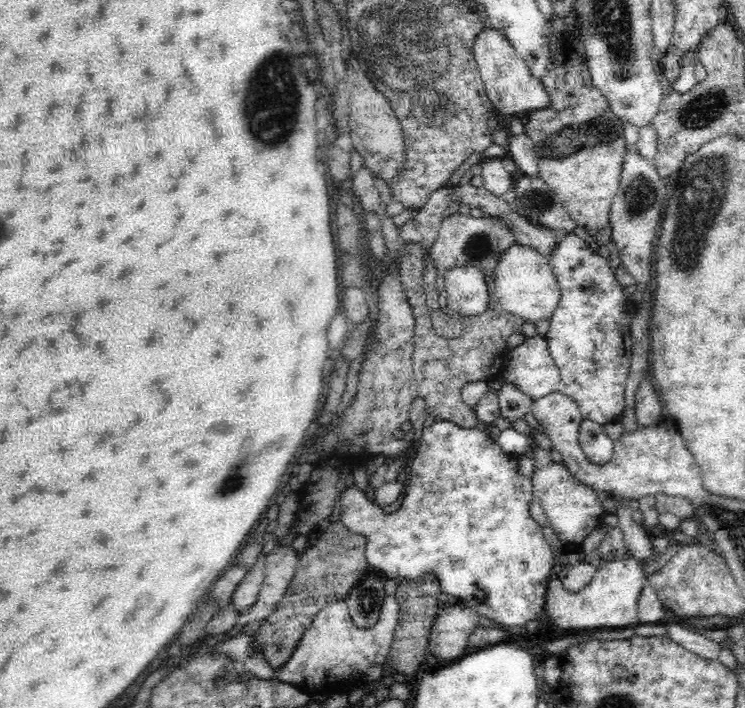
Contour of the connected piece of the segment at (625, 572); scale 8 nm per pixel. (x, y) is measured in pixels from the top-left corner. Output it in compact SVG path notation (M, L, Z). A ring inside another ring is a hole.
M614 560L606 562L602 570L596 572L592 582L578 592L570 592L562 586L562 578L548 582L548 598L546 598L546 614L550 622L558 628L572 630L590 630L590 628L630 628L638 626L638 598L644 588L644 568L640 562Z

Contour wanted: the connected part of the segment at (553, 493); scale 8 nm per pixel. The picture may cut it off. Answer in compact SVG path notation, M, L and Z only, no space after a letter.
M536 444L526 452L526 456L530 456L536 464L534 476L532 476L532 484L534 484L534 502L538 502L544 512L546 512L546 520L548 524L554 528L554 534L558 534L558 538L562 540L562 544L582 544L586 540L588 534L592 534L596 528L600 528L604 522L602 518L606 516L602 502L598 500L598 492L586 484L582 484L572 472L570 468L566 468L566 464L558 464L552 462L550 452L538 448Z

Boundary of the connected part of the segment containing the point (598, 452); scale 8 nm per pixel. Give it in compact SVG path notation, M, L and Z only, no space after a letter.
M584 420L580 426L580 448L588 456L588 460L596 466L606 466L614 458L614 446L616 440L612 440L606 432L604 426Z

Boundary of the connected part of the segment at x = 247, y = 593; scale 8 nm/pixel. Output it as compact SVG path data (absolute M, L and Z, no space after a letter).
M258 556L256 564L250 568L250 572L246 574L246 578L238 584L234 596L232 596L232 604L234 608L242 614L246 614L250 610L250 606L254 606L254 602L258 600L260 588L266 580L266 556Z

